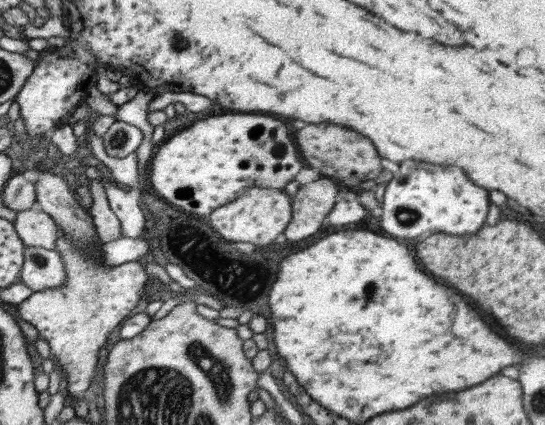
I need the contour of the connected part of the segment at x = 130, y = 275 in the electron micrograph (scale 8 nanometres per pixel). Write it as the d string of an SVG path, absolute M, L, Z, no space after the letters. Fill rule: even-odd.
M58 231L55 251L58 251L63 268L65 283L57 289L43 289L31 292L17 312L21 320L37 330L38 335L49 345L50 352L57 358L61 372L67 374L66 389L71 402L83 399L97 362L97 353L107 340L113 328L137 306L145 295L147 274L139 263L125 262L121 265L105 265L101 261L101 249L91 253L75 247Z

